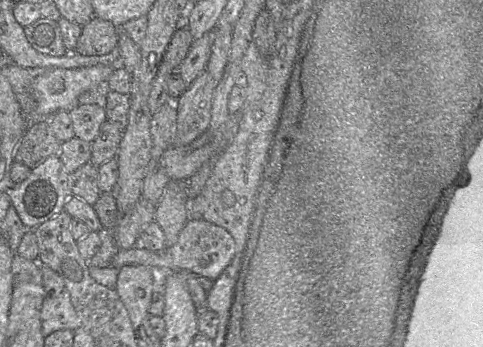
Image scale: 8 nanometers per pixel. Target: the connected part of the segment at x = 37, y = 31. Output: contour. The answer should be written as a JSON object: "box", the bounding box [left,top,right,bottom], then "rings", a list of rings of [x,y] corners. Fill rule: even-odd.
{"box":[24,17,67,57],"rings":[[[42,17],[24,30],[27,40],[39,53],[54,57],[67,53],[58,21]]]}

